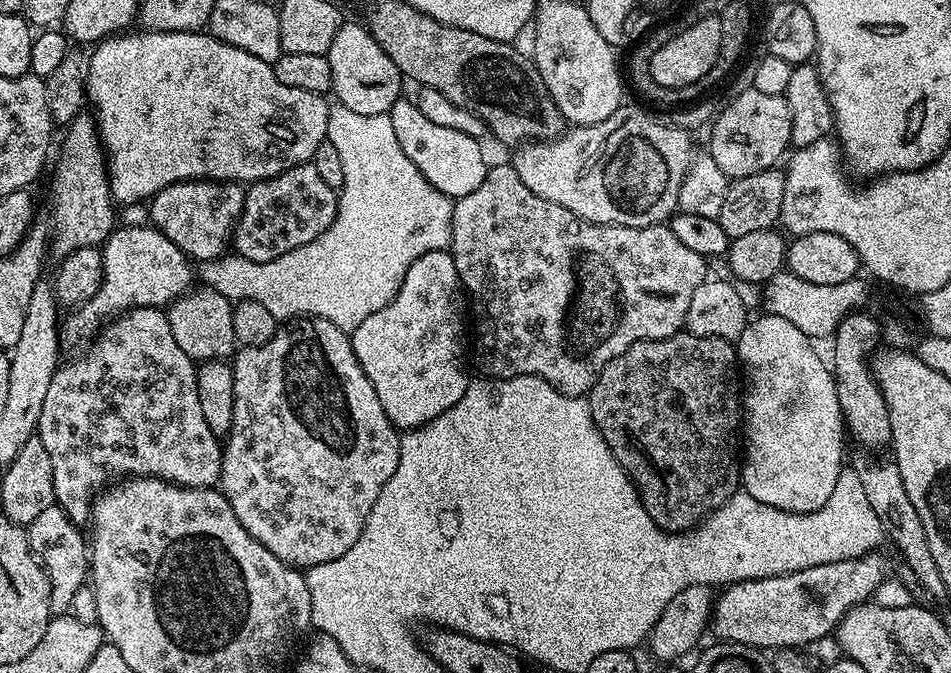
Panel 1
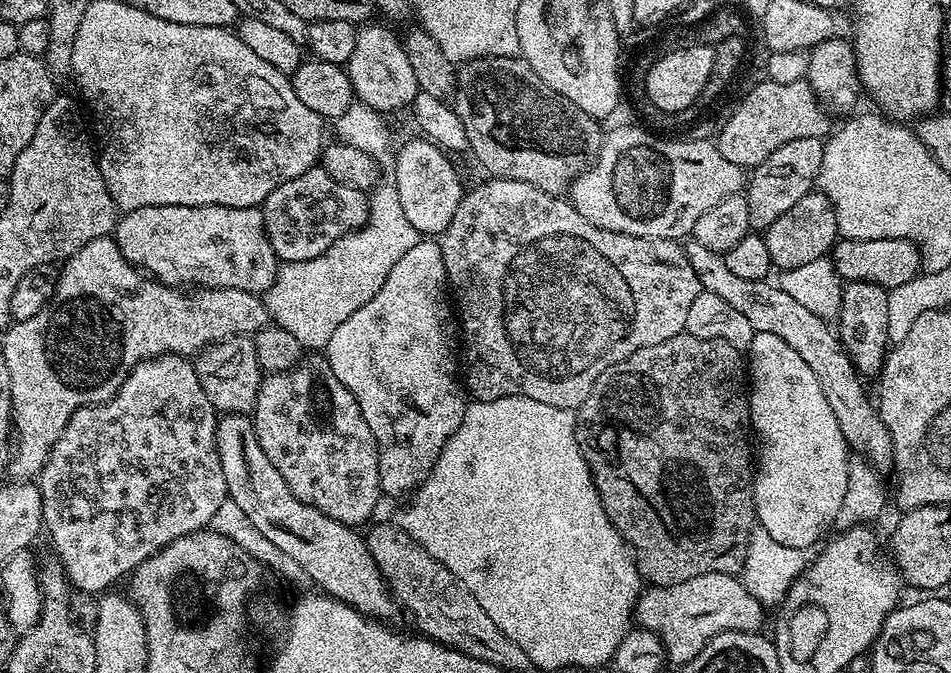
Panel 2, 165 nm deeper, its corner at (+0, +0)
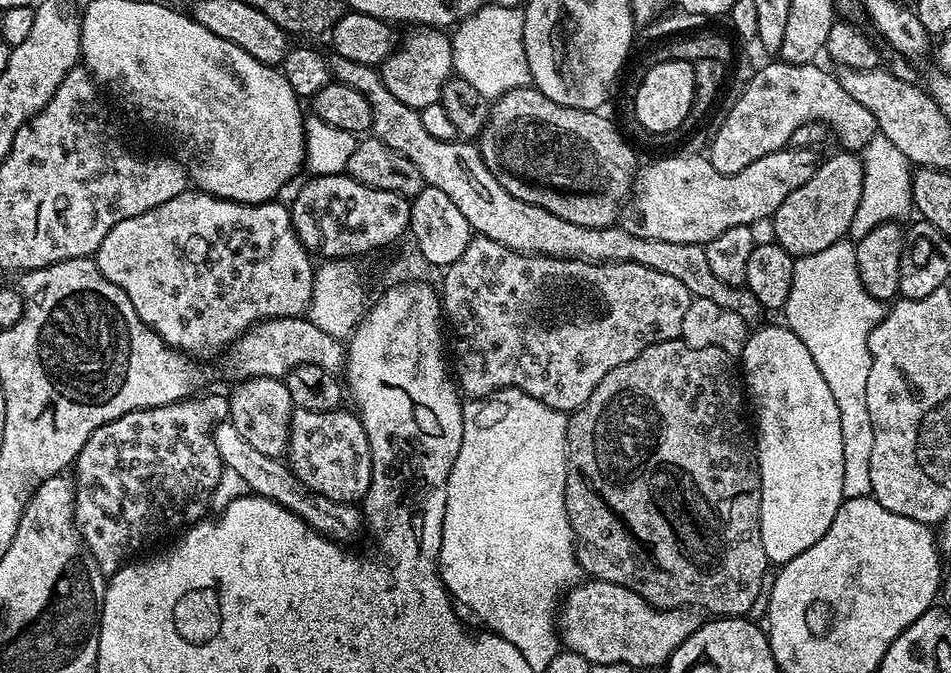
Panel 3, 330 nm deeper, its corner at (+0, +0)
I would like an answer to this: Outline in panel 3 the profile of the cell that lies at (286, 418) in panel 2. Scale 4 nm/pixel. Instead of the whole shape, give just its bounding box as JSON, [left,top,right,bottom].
[286,407,372,504]

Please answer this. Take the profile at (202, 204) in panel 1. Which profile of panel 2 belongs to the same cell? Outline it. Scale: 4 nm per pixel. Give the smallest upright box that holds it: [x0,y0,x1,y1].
[114,206,278,294]

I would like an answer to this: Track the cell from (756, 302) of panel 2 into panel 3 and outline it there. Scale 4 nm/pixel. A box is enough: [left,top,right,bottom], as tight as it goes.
[328,54,762,326]

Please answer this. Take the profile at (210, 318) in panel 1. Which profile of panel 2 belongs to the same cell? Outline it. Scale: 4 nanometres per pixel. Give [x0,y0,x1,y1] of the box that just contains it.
[194,335,262,414]

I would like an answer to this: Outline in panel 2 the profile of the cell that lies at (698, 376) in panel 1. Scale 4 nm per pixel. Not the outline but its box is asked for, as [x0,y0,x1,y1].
[575,334,757,585]

